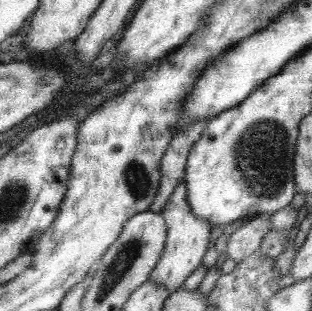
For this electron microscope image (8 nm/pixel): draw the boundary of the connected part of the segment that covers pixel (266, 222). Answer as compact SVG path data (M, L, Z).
M264 214L246 219L238 229L229 237L227 246L227 258L234 260L236 264L244 262L244 258L250 258L264 242L264 236L270 232L273 214Z

